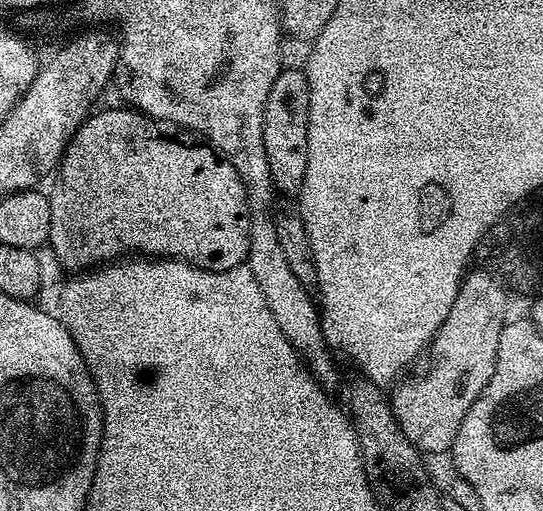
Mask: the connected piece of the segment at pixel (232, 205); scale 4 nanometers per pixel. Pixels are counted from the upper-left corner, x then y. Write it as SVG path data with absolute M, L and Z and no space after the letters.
M129 106L110 108L107 112L95 111L76 130L76 134L66 145L61 161L56 169L58 185L50 196L50 239L49 247L54 247L58 260L70 270L90 270L103 262L125 257L127 254L145 254L150 258L173 258L185 260L198 268L207 268L213 272L235 268L243 263L248 254L250 241L250 209L246 207L246 191L236 174L236 170L223 160L209 144L203 142L195 133L181 128L179 124L169 124L163 120L153 120Z

